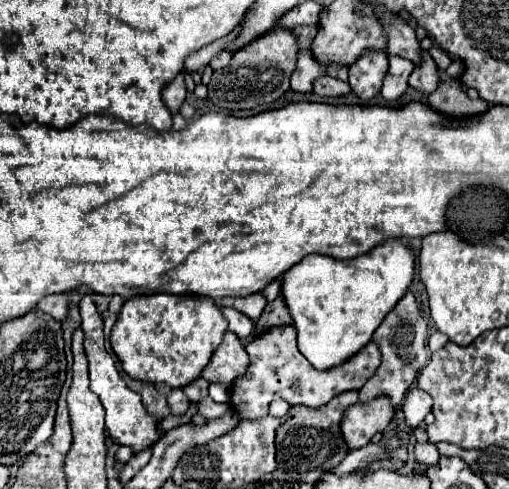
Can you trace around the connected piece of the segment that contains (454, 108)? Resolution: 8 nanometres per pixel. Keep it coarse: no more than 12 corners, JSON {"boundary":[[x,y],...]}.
{"boundary":[[457,79],[441,81],[427,97],[447,115],[475,115],[489,109],[469,99]]}

